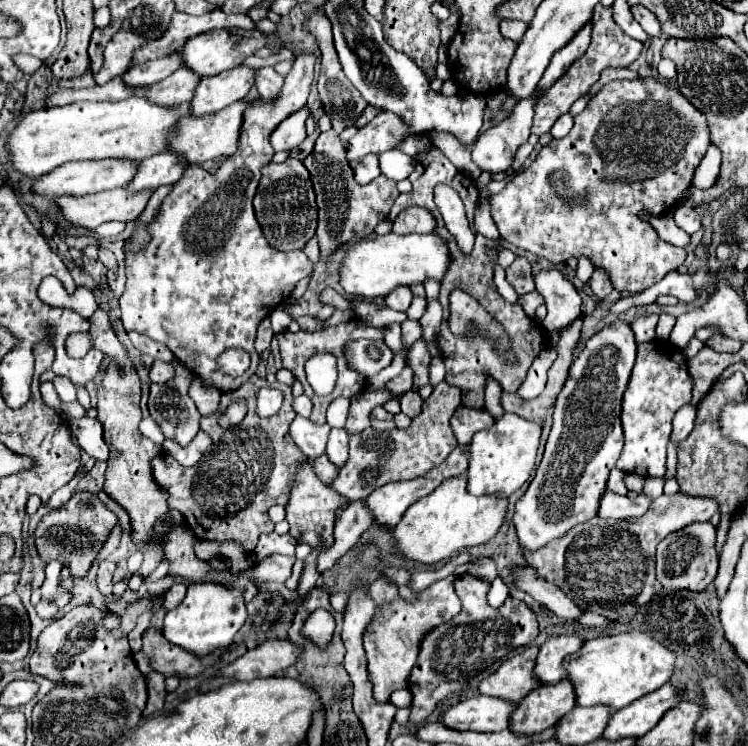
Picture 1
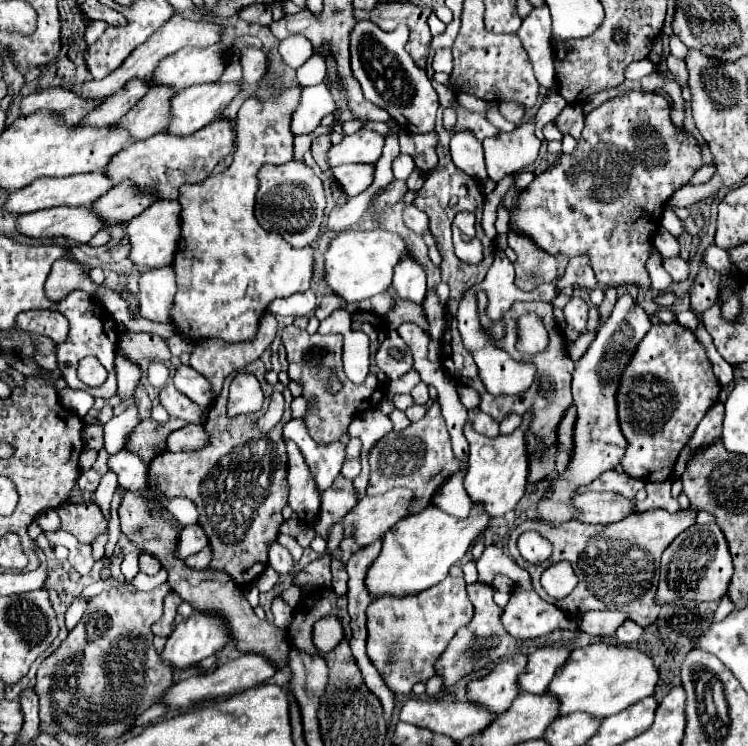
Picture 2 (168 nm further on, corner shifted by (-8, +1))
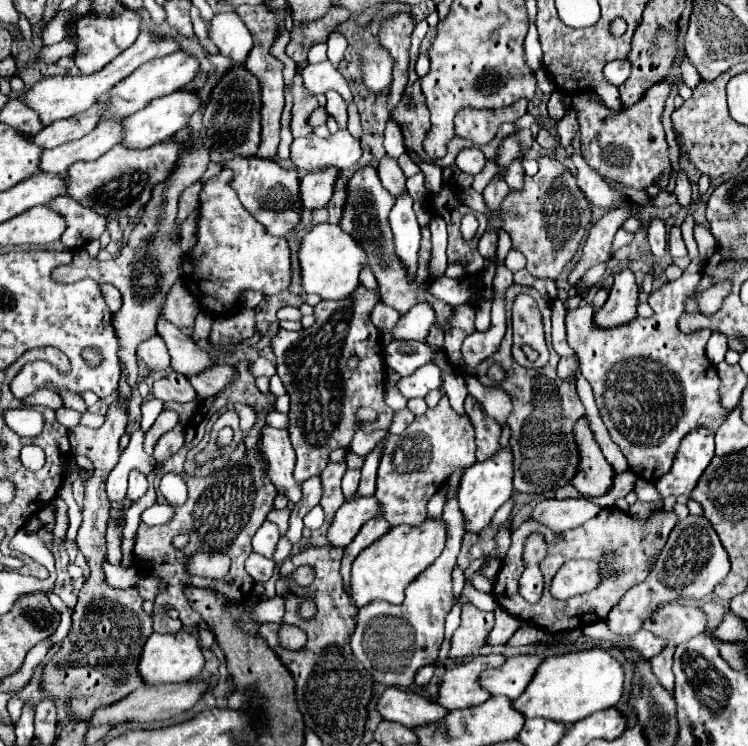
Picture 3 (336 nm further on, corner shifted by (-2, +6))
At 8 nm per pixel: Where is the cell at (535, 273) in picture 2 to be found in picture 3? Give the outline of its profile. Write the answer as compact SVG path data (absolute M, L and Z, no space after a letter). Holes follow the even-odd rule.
M540 157L538 163L538 173L532 177L526 175L524 189L520 193L510 191L504 199L504 231L512 239L512 249L518 249L526 255L528 273L534 277L558 279L558 275L576 255L580 241L592 223L592 205L576 185L576 177L560 161L552 157ZM568 177L572 177L570 183Z

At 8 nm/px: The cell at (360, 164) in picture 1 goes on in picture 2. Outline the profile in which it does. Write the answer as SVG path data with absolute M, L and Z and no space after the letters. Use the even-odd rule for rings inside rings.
M344 164L334 168L334 176L346 196L364 192L374 180L374 164Z

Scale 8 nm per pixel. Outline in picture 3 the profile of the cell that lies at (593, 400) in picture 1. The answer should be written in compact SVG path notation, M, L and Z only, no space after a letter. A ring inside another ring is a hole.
M622 269L614 275L614 285L610 289L610 297L602 309L596 313L596 325L600 327L616 327L632 321L638 305L638 285L632 269Z

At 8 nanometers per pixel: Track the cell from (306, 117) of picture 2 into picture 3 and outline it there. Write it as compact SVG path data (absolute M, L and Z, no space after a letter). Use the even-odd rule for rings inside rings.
M326 59L316 65L308 65L302 71L304 77L304 87L310 93L326 93L329 90L339 92L346 104L349 105L352 99L352 93L344 75Z

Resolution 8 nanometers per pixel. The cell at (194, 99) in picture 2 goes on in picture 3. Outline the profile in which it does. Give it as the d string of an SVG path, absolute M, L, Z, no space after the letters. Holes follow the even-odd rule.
M188 91L188 93L170 93L168 97L158 97L152 101L152 105L148 105L148 109L140 109L140 113L134 113L130 117L126 117L124 121L124 137L120 141L120 145L128 147L128 149L144 149L150 147L154 143L166 141L168 137L172 137L178 129L186 127L190 121L190 115L200 107L200 99L196 91Z

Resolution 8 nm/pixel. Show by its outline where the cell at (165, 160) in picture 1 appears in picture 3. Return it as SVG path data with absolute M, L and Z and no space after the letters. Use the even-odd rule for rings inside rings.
M60 195L48 203L56 213L60 213L66 221L66 231L60 237L64 249L76 251L84 247L88 241L98 239L106 229L106 217L96 215L92 209L78 205L72 197Z

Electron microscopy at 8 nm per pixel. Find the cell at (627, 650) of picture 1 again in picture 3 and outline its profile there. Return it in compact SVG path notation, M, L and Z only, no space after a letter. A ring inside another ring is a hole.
M602 649L576 651L566 655L546 657L536 669L526 691L512 701L512 707L526 719L544 717L564 725L576 723L596 711L614 707L622 695L624 671L622 665Z

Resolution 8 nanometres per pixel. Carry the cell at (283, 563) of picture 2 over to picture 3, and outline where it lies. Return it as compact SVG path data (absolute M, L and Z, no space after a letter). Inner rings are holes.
M264 521L264 525L256 531L254 539L252 539L252 547L256 553L264 555L264 557L272 557L274 553L274 547L280 539L280 533L278 533L278 527L272 523L272 521Z

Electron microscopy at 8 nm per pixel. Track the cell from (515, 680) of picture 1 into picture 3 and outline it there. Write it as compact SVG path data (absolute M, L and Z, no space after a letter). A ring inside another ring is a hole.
M476 655L460 665L454 665L442 677L436 703L444 705L450 711L480 705L490 697L490 693L478 683L480 671L488 667L498 667L502 663L502 655Z

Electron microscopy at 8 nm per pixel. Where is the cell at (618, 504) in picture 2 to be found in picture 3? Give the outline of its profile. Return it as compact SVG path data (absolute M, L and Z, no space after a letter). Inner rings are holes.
M544 499L540 501L534 511L530 513L532 521L546 525L548 529L562 533L572 527L586 523L588 519L596 517L600 507L594 505L590 499Z

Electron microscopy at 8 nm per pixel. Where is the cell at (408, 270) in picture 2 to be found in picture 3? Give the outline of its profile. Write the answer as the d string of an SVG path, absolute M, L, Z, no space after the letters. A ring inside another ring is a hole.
M408 191L396 197L396 205L390 211L390 225L394 231L396 255L402 259L408 269L408 275L412 277L416 271L416 257L420 247L420 225L416 221L412 197L408 195Z

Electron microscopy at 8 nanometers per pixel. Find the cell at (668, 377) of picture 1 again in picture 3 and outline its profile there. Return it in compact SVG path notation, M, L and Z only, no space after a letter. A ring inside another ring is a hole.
M694 259L682 273L680 279L664 283L660 289L650 293L648 305L652 307L654 315L650 319L636 317L628 325L620 325L616 329L600 329L594 325L594 307L584 305L578 309L572 309L566 315L566 331L568 331L568 345L574 349L574 353L580 357L582 375L588 379L588 383L594 389L596 405L600 409L600 417L604 425L608 427L608 433L612 441L620 447L622 455L628 459L632 471L646 479L656 483L662 475L666 475L672 469L672 461L676 457L678 445L684 439L686 433L706 427L712 433L724 423L724 417L728 417L728 409L720 403L720 377L716 373L716 367L706 357L706 343L712 335L710 329L700 329L694 335L684 335L678 329L678 317L684 313L684 303L688 297L694 297L698 301L698 309L704 315L714 315L728 293L732 291L730 281L722 281L706 289L704 293L696 295L696 287L702 277L702 259Z

